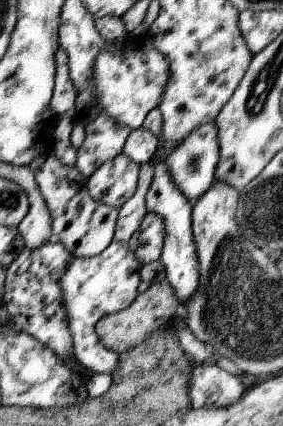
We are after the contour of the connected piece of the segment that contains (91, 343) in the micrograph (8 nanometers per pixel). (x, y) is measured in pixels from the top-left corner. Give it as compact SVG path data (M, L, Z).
M153 161L145 162L140 166L137 190L119 209L114 237L109 246L106 246L106 249L97 256L73 258L67 266L67 272L61 274L61 278L59 278L61 296L63 296L61 304L65 306L67 324L69 324L71 336L73 336L73 350L75 350L73 355L79 367L87 368L94 374L112 374L120 363L120 354L108 350L100 342L98 334L95 332L95 325L104 316L127 308L140 293L138 286L142 281L140 279L142 264L137 260L135 251L133 252L129 248L129 240L135 230L141 226L141 221L147 216L145 196L153 182L153 175Z

